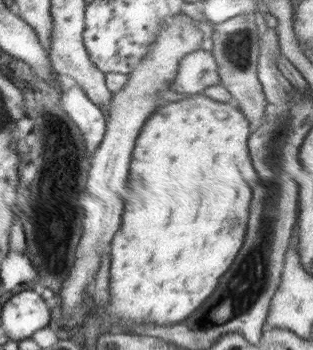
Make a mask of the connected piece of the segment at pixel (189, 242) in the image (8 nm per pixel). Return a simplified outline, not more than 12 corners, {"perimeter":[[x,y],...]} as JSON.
{"perimeter":[[151,113],[111,242],[115,331],[179,323],[243,246],[249,121]]}

